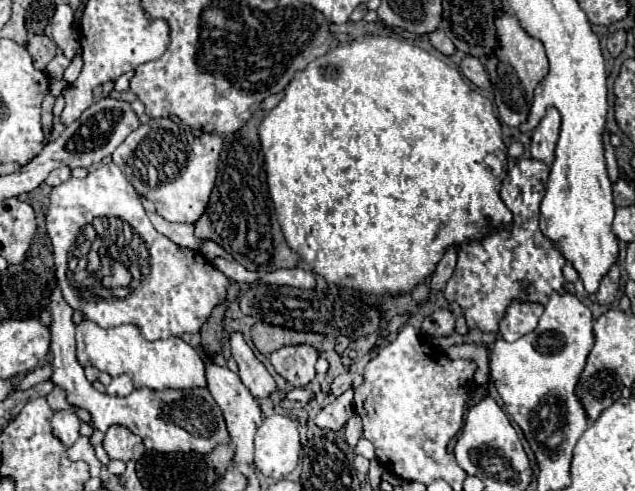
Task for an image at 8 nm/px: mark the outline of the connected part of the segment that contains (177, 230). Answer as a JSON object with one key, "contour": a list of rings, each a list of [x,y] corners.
{"contour":[[[139,195],[139,197],[141,197],[141,203],[143,203],[145,211],[147,211],[147,217],[151,219],[153,227],[155,227],[161,235],[169,237],[169,239],[171,239],[173,243],[177,243],[179,247],[187,247],[187,249],[191,249],[191,251],[199,251],[201,241],[193,235],[193,225],[187,225],[187,223],[169,223],[169,221],[165,221],[163,217],[159,217],[159,215],[155,213],[153,201],[149,201],[145,195]]]}

